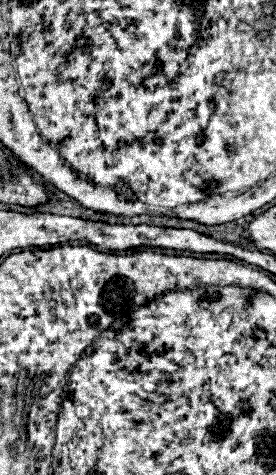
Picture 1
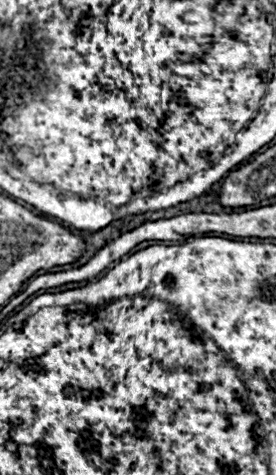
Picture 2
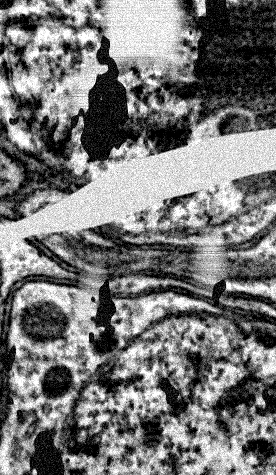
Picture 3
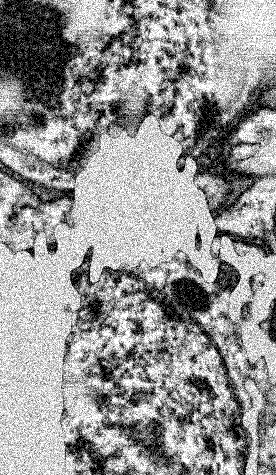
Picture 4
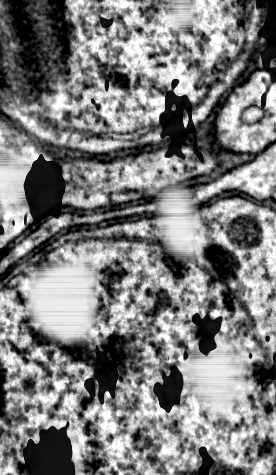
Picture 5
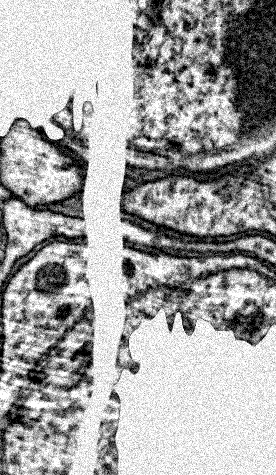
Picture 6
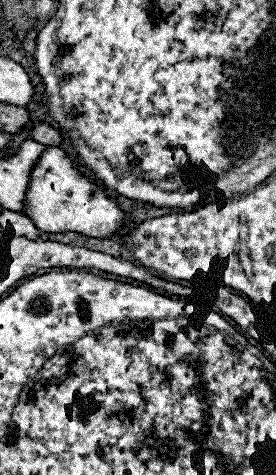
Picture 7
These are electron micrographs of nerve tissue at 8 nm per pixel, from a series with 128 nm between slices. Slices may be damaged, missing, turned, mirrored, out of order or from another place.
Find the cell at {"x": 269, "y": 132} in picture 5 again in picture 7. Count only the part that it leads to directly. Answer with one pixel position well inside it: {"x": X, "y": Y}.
{"x": 59, "y": 199}

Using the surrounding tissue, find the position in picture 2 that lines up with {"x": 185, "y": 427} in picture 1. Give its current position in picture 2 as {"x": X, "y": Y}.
{"x": 123, "y": 443}

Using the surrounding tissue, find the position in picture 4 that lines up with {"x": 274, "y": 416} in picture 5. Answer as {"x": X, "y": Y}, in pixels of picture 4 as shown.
{"x": 240, "y": 460}

